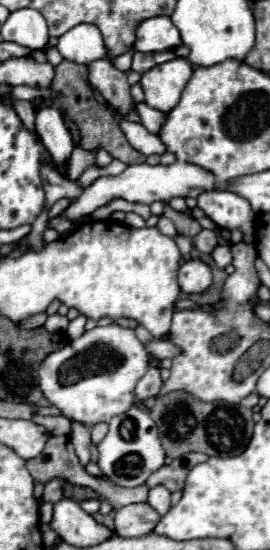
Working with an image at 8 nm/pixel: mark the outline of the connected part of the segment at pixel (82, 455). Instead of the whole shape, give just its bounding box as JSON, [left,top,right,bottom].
[70,421,91,466]

